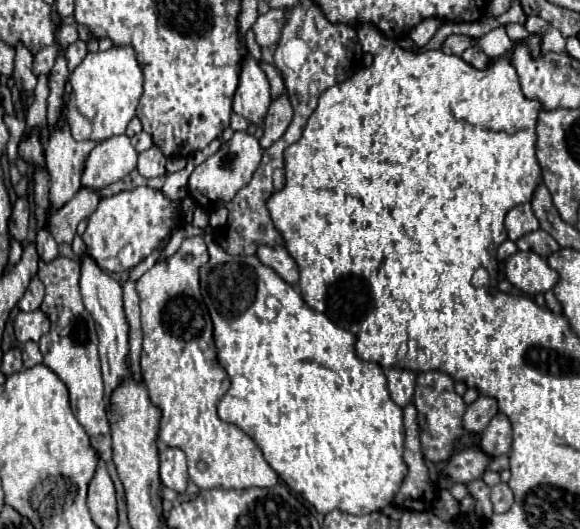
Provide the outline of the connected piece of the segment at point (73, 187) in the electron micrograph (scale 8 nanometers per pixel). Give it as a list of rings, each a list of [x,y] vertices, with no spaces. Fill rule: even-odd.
[[[64,122],[64,130],[56,130],[52,138],[48,138],[46,168],[50,174],[50,204],[52,212],[60,210],[74,194],[82,188],[80,170],[96,142],[78,142],[70,134],[68,122]]]

